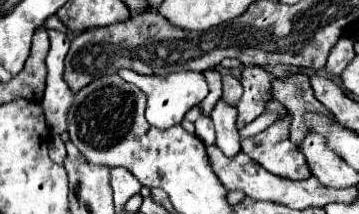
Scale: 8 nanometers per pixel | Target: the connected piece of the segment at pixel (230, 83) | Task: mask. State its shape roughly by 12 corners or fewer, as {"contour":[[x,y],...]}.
{"contour":[[231,73],[221,77],[221,101],[237,107],[243,85]]}

